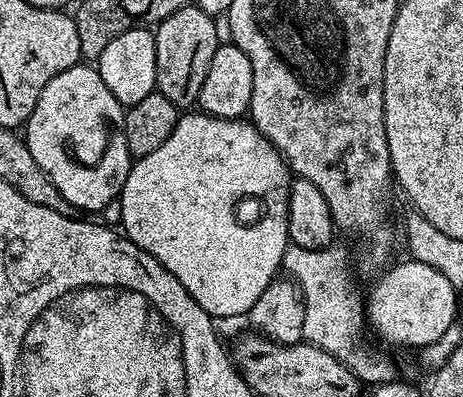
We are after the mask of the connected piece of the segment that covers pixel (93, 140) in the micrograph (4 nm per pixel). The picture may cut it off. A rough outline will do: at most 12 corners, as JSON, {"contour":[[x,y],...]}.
{"contour":[[93,64],[60,71],[24,140],[83,214],[121,198],[126,109]]}

